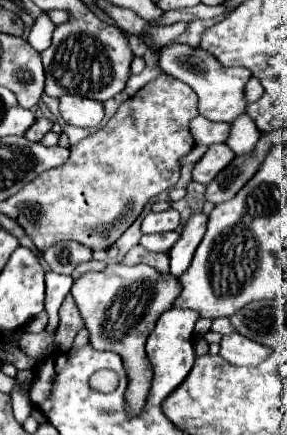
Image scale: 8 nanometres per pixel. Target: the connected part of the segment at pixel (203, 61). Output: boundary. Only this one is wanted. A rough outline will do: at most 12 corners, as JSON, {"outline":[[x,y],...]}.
{"outline":[[201,47],[153,49],[157,65],[199,97],[199,115],[245,113],[251,71],[223,67]]}

